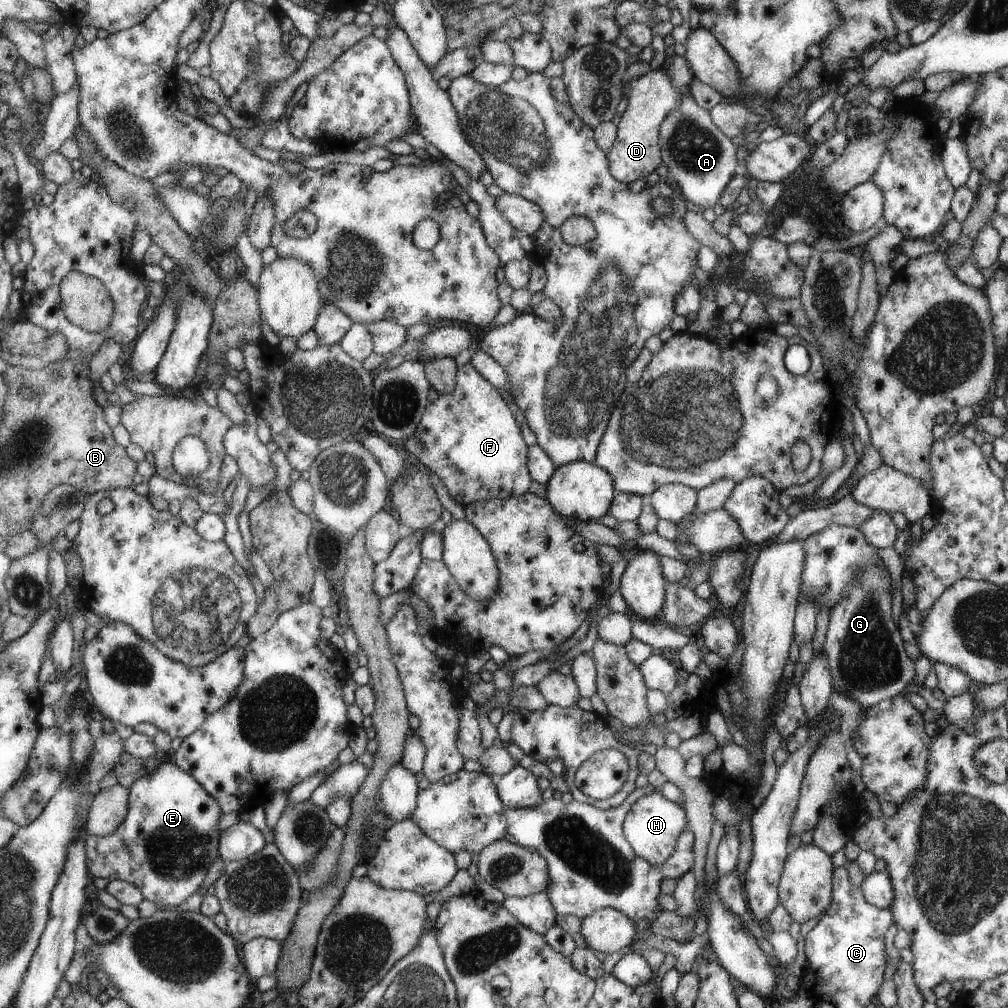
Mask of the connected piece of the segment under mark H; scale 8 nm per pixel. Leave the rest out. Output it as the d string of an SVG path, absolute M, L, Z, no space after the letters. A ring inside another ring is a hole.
M656 790L639 797L627 810L622 822L622 831L634 853L650 865L661 864L674 850L676 840L686 826L686 814L678 804L662 797Z

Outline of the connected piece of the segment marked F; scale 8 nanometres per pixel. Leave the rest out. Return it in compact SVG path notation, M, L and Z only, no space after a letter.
M471 363L457 367L457 378L452 391L444 395L438 394L431 404L427 402L413 434L398 446L413 454L421 465L436 474L447 488L449 496L462 506L484 498L505 500L522 495L529 488L530 470L525 466L525 462L529 460L529 448L521 440L519 428L507 404L501 400L490 381L485 380Z

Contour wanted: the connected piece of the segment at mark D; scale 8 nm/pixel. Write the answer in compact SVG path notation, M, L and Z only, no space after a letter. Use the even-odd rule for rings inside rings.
M661 67L633 77L622 86L622 94L627 98L627 106L616 125L616 139L606 157L614 179L627 184L637 178L645 180L661 164L658 128L669 112L681 104L682 93L674 87L665 68Z

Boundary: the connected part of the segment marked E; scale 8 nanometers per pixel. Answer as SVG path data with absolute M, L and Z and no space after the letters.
M164 759L158 766L158 769L155 769L147 776L140 776L140 778L133 783L133 786L130 788L130 807L128 816L113 834L107 836L87 835L83 838L86 840L90 873L94 877L107 878L109 881L121 879L130 882L141 891L143 899L154 902L158 908L162 908L162 906L165 906L165 908L175 908L181 900L185 900L185 898L191 896L193 892L198 892L199 885L203 882L203 877L205 876L211 861L219 857L218 838L221 833L217 832L215 825L217 824L217 819L220 814L221 808L219 808L217 801L190 775L190 773L186 773L180 769L178 765L175 765L168 759Z

